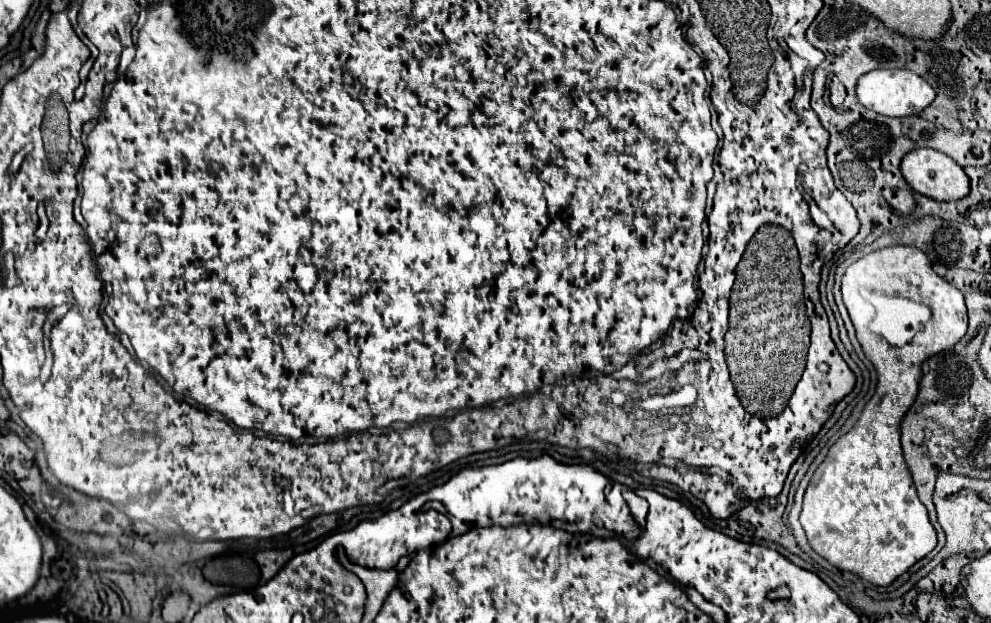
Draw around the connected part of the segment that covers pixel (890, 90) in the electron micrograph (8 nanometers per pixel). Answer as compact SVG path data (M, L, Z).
M873 70L867 72L859 78L857 82L857 100L883 116L911 116L911 114L919 114L923 108L927 108L935 98L935 90L917 74L909 72L909 70Z

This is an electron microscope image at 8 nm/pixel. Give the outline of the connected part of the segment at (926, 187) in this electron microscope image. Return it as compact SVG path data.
M931 148L911 150L901 162L901 174L905 182L911 186L911 190L933 200L961 200L969 194L969 178L965 170L943 152L937 152Z

